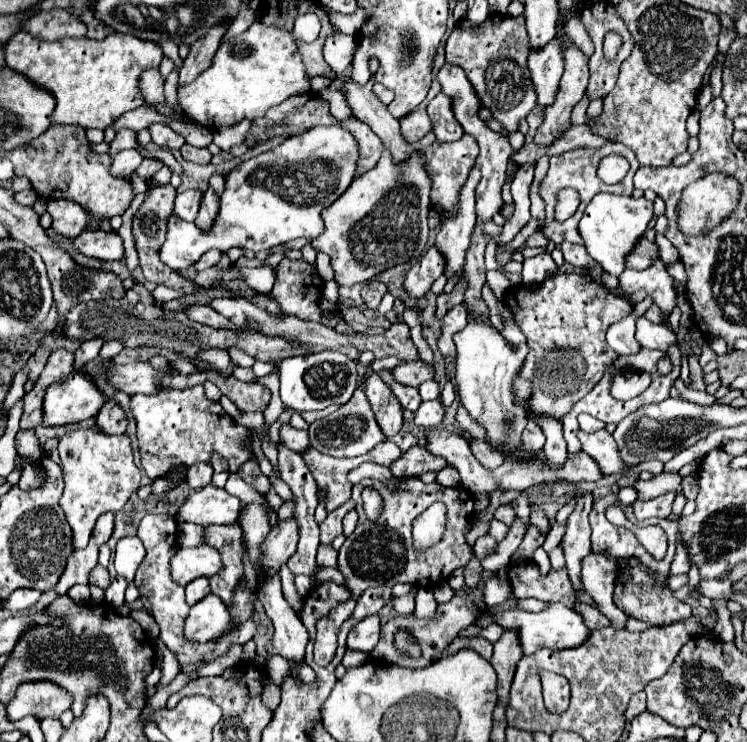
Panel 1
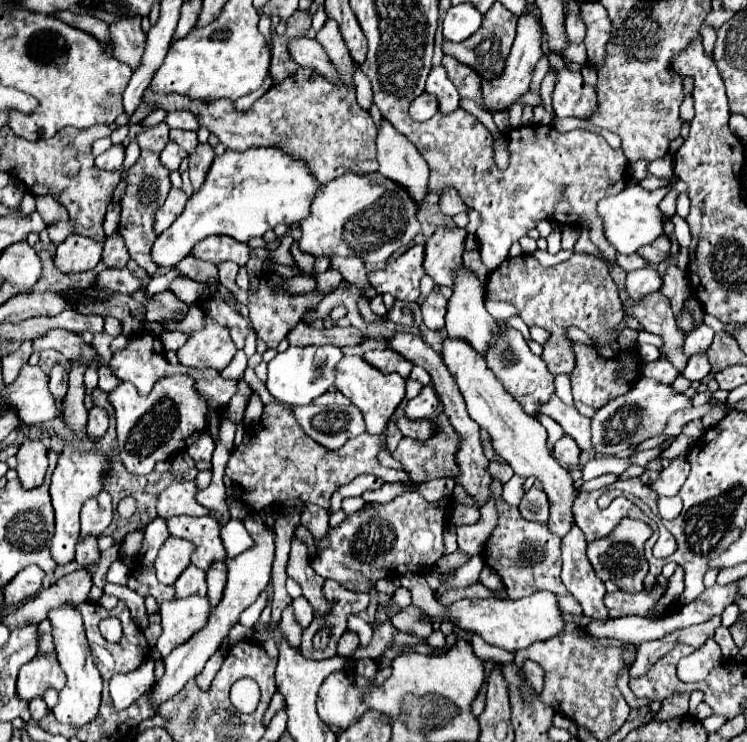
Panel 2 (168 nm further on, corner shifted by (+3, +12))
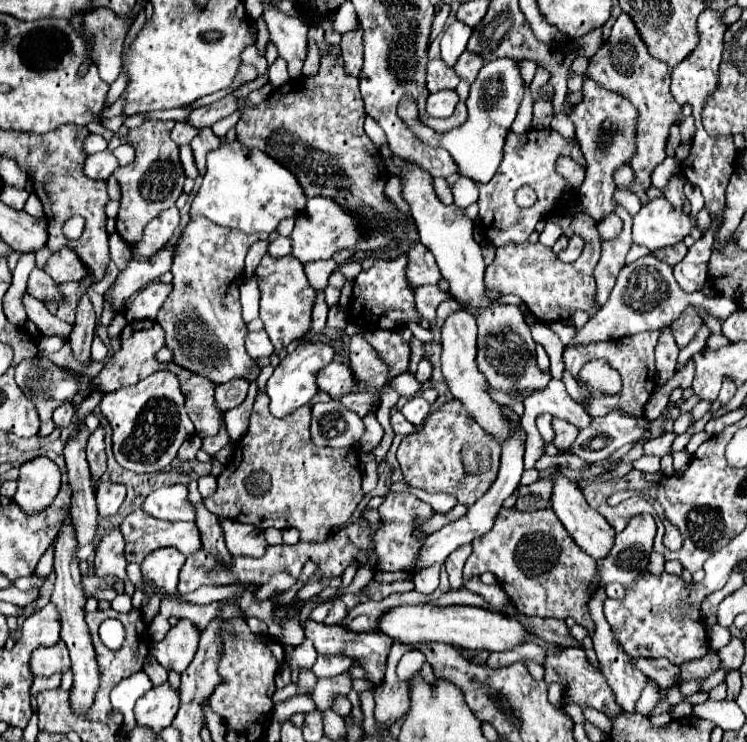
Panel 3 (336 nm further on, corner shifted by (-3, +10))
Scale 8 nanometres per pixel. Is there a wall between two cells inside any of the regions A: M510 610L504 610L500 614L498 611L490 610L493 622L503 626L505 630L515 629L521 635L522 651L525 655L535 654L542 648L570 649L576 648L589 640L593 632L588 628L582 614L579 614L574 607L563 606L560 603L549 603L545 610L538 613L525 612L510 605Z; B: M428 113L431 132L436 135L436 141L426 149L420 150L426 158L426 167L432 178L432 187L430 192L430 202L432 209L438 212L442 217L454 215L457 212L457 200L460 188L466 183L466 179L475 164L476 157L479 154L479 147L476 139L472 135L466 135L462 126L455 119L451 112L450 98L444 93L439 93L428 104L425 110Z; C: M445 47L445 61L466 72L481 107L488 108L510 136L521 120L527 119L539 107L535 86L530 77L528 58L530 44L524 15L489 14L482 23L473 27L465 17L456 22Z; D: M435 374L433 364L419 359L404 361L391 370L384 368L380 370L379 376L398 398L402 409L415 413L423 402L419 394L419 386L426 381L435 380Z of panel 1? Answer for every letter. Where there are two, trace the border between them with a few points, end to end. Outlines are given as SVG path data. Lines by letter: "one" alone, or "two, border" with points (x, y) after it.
A: one
B: two, border (464, 134), (450, 142), (441, 143), (436, 140)
C: one
D: two, border (392, 369), (392, 375), (398, 381), (405, 385), (418, 387)

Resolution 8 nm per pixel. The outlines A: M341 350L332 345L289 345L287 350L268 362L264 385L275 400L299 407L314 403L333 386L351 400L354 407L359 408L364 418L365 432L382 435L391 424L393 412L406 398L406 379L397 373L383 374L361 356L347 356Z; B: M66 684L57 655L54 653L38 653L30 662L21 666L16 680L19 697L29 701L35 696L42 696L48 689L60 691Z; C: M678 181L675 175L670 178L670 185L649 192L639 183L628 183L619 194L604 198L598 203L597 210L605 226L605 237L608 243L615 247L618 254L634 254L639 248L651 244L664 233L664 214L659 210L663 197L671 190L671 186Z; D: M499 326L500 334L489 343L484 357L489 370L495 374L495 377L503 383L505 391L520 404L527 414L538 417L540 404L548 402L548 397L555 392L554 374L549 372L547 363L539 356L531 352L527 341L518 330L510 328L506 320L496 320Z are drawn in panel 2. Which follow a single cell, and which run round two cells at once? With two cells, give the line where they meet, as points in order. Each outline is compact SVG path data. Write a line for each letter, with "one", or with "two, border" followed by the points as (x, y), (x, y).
A: two, border (344, 355), (334, 366), (333, 385)
B: one
C: one
D: one

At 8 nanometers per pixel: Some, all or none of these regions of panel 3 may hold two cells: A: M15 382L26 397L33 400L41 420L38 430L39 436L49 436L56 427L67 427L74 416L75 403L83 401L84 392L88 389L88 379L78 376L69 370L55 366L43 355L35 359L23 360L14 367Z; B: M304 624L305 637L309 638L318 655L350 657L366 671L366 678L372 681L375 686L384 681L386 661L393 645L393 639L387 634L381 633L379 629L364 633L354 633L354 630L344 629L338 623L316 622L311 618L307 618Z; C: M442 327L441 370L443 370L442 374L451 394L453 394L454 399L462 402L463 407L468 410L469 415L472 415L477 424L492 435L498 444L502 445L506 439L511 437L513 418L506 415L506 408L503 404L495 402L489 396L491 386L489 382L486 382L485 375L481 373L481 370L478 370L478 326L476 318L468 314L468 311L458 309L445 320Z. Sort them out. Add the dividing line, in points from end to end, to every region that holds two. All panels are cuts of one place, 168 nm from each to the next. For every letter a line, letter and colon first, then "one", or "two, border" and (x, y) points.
A: two, border (73, 404), (64, 401), (53, 411), (52, 418), (56, 426)
B: one
C: one

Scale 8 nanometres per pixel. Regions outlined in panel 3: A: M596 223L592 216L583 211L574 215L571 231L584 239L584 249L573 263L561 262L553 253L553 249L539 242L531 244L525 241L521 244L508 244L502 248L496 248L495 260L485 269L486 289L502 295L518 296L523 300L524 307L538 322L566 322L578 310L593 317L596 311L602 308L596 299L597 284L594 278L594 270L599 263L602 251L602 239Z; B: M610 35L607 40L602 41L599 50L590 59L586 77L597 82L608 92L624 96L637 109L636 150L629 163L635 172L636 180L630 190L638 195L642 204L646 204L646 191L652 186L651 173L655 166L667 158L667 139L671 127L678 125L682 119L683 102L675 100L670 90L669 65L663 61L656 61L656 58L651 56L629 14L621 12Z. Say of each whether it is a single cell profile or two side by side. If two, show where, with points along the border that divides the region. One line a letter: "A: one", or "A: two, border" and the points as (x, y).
A: one
B: one

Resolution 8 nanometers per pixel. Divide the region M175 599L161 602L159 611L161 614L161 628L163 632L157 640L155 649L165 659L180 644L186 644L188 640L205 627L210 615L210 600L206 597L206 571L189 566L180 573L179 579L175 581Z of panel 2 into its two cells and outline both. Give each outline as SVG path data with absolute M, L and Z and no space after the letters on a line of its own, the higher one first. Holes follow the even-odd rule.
M189 566L180 573L179 579L175 581L175 598L187 598L188 596L206 597L206 571Z
M196 595L164 601L158 607L163 632L155 649L164 659L180 644L186 644L195 633L202 630L210 615L210 600Z

